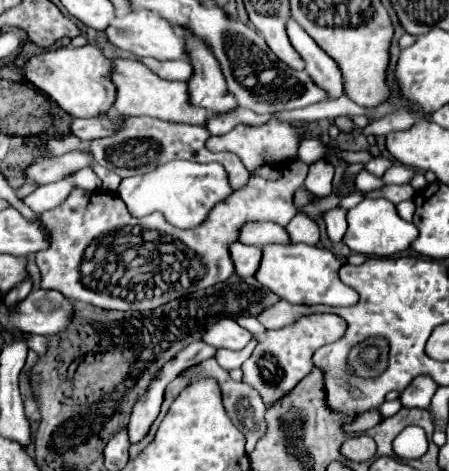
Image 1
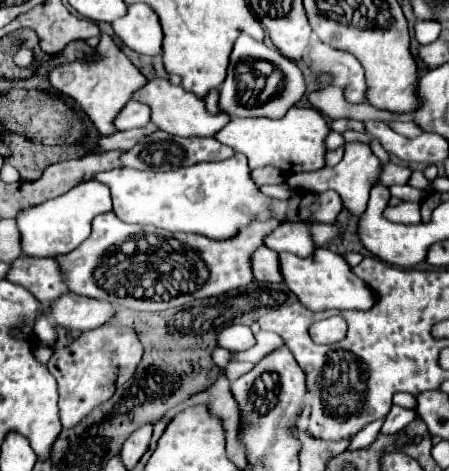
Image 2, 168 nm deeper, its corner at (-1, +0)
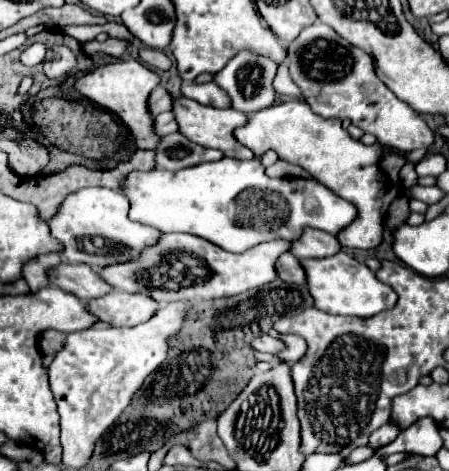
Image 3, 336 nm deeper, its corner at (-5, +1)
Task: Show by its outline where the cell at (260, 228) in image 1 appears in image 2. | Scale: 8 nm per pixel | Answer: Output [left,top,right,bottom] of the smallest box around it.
[265,223,317,257]

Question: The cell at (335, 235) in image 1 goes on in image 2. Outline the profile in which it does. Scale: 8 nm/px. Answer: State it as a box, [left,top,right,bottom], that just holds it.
[289,143,381,215]

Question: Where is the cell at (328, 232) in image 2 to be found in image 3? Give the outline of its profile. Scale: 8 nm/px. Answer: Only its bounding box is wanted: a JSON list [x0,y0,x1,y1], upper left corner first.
[233,100,405,250]

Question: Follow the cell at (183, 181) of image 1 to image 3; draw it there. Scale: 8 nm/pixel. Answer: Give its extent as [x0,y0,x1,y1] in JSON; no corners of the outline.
[119,158,357,252]

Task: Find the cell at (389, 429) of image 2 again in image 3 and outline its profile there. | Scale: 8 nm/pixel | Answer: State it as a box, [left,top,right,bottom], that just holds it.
[369,422,401,448]

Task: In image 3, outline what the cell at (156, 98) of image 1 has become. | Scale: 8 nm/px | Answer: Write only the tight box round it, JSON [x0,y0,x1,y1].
[173,96,253,158]

